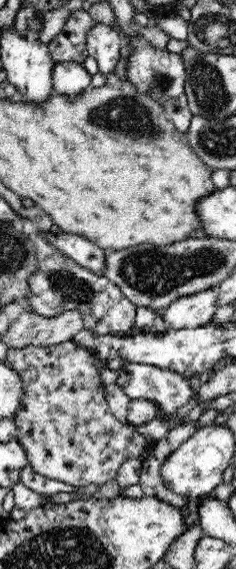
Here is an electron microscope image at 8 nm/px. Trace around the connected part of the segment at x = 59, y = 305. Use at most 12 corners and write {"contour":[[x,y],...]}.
{"contour":[[23,220],[34,244],[30,311],[82,313],[96,336],[136,331],[137,305]]}

